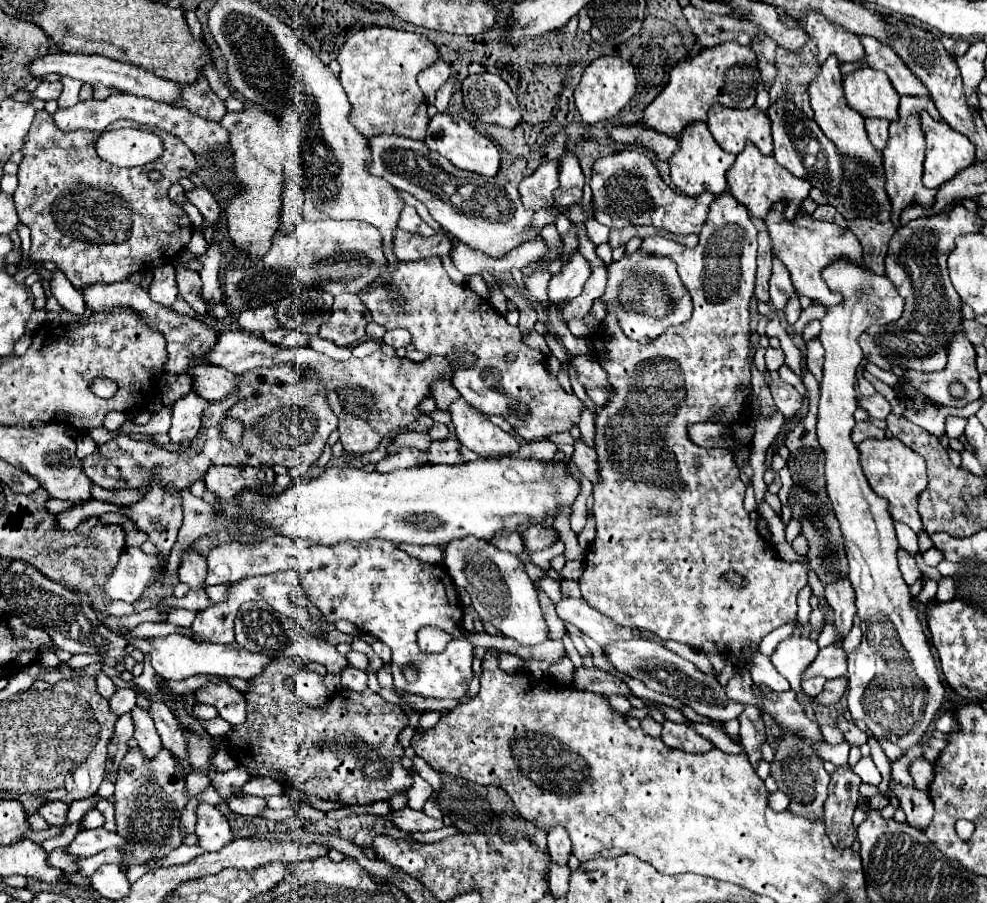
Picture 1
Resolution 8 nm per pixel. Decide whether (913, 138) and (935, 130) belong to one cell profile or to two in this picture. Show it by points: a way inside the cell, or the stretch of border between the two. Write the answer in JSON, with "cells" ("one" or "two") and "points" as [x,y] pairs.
{"cells":"two","points":[[930,112],[927,110],[921,110],[918,115],[921,130],[924,132],[925,137],[925,161],[923,164],[923,184],[929,188],[939,189]]}

